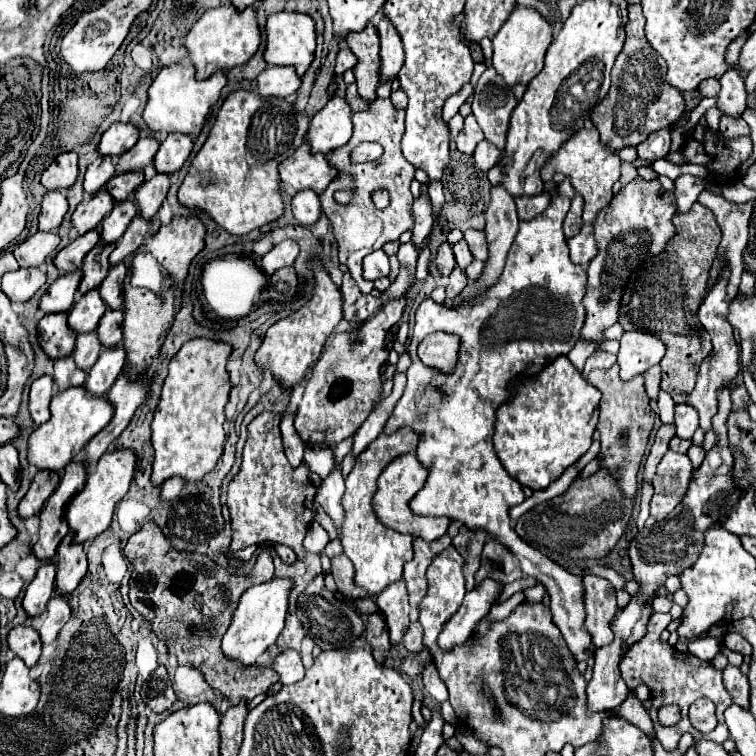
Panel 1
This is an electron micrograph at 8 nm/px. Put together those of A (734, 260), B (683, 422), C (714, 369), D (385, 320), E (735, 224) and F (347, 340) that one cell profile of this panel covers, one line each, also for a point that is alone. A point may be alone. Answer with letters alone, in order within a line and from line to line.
A E
B
C
D F

